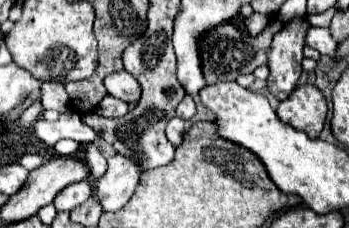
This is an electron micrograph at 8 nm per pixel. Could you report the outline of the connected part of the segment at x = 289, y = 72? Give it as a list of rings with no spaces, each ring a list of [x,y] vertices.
[[[294,20],[284,26],[272,40],[268,52],[268,92],[278,100],[286,100],[300,74],[302,74],[302,50],[306,44],[306,30],[310,24],[306,20]]]

